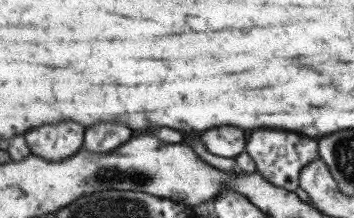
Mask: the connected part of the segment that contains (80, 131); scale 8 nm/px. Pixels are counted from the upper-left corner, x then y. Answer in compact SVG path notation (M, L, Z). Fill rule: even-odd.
M77 121L43 125L31 129L28 142L33 154L41 154L47 160L63 161L84 149L85 131L87 127Z

